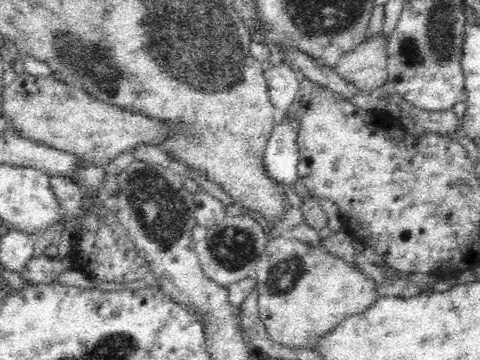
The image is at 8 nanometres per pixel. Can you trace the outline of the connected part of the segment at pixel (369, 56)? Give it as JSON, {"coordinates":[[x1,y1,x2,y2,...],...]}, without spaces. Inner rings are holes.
{"coordinates":[[383,33,367,38,340,57,334,67,339,77,355,86,358,93,370,93,388,80,388,41]]}

